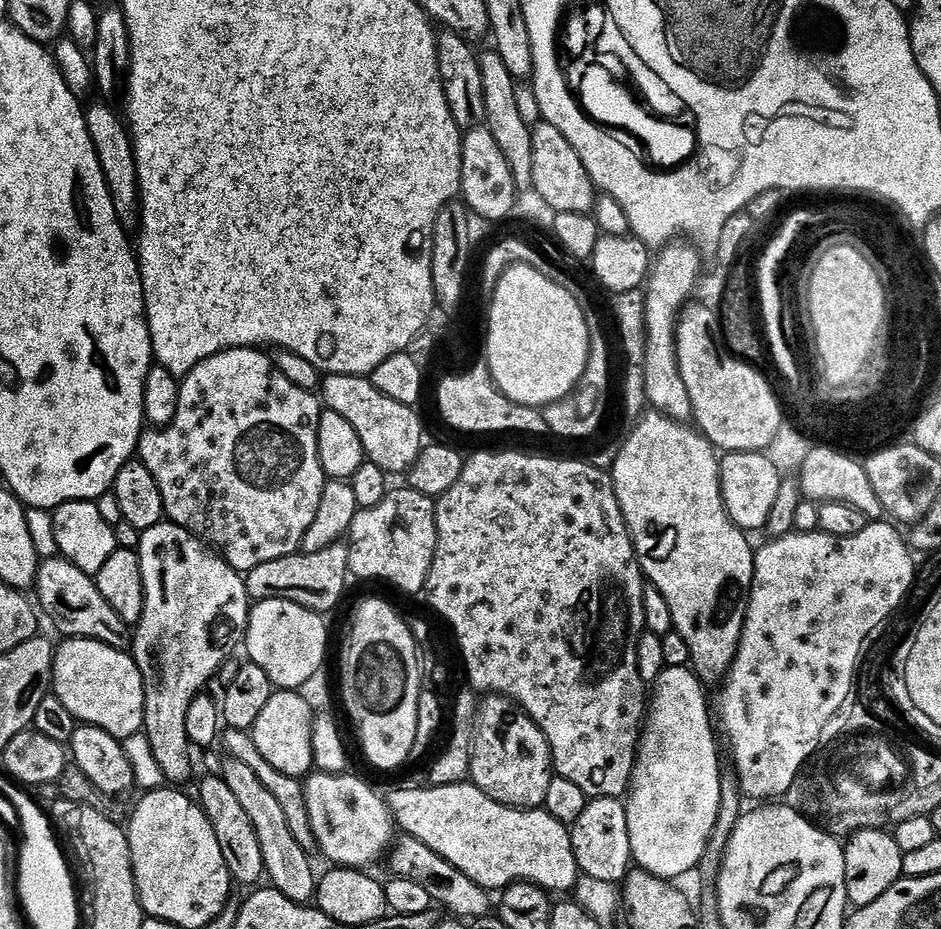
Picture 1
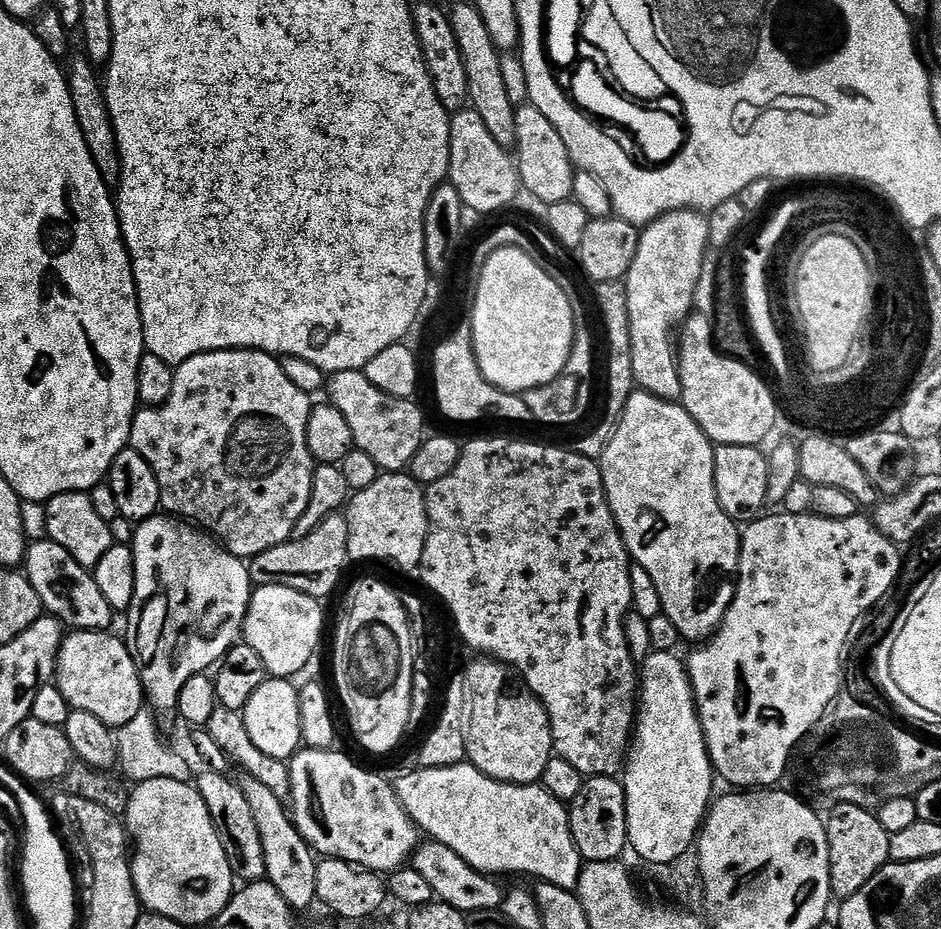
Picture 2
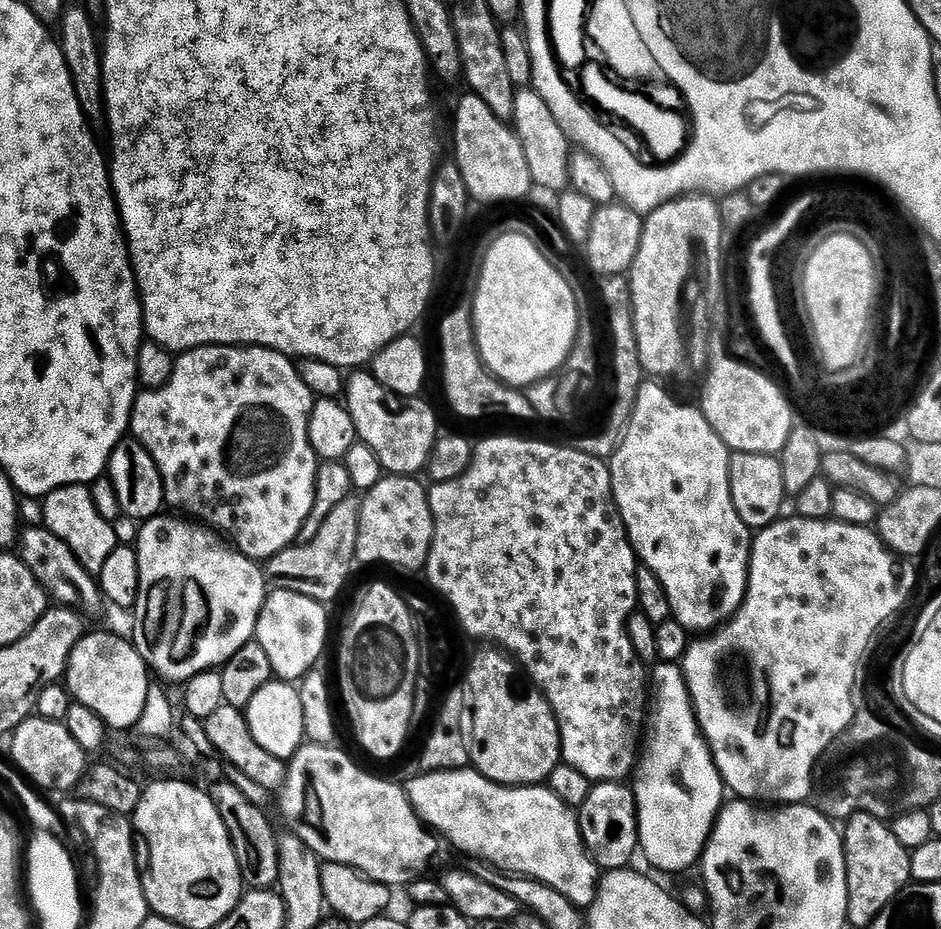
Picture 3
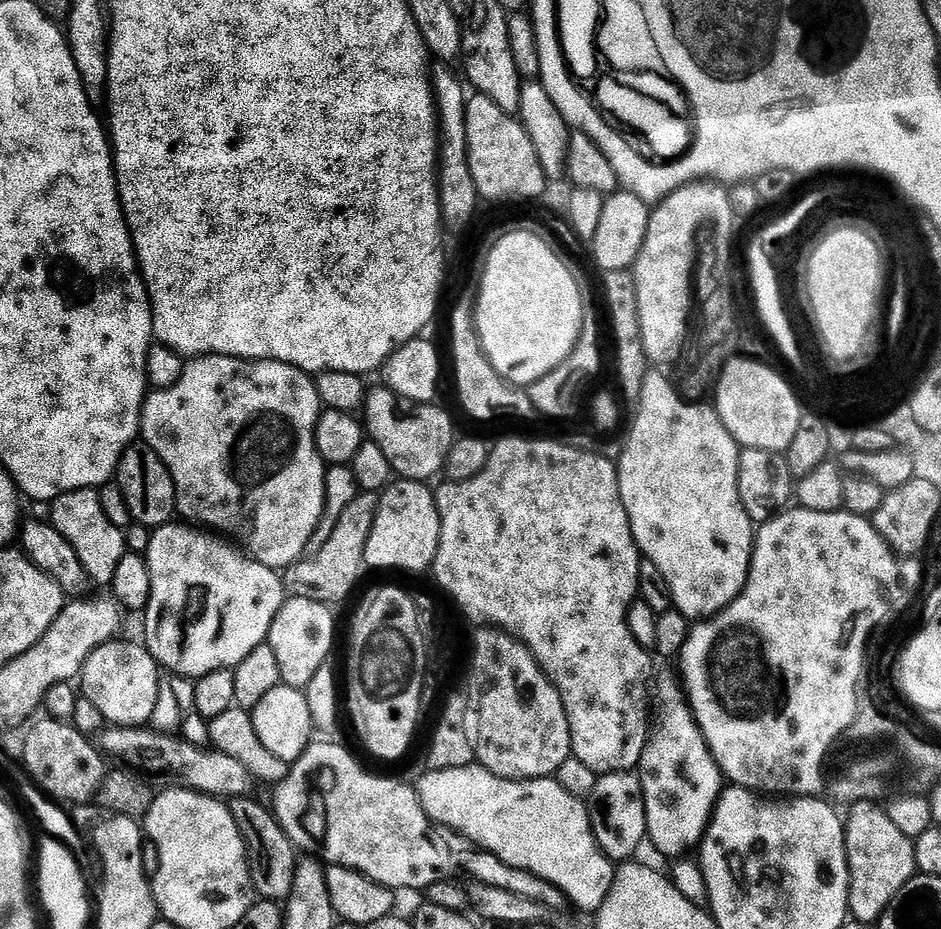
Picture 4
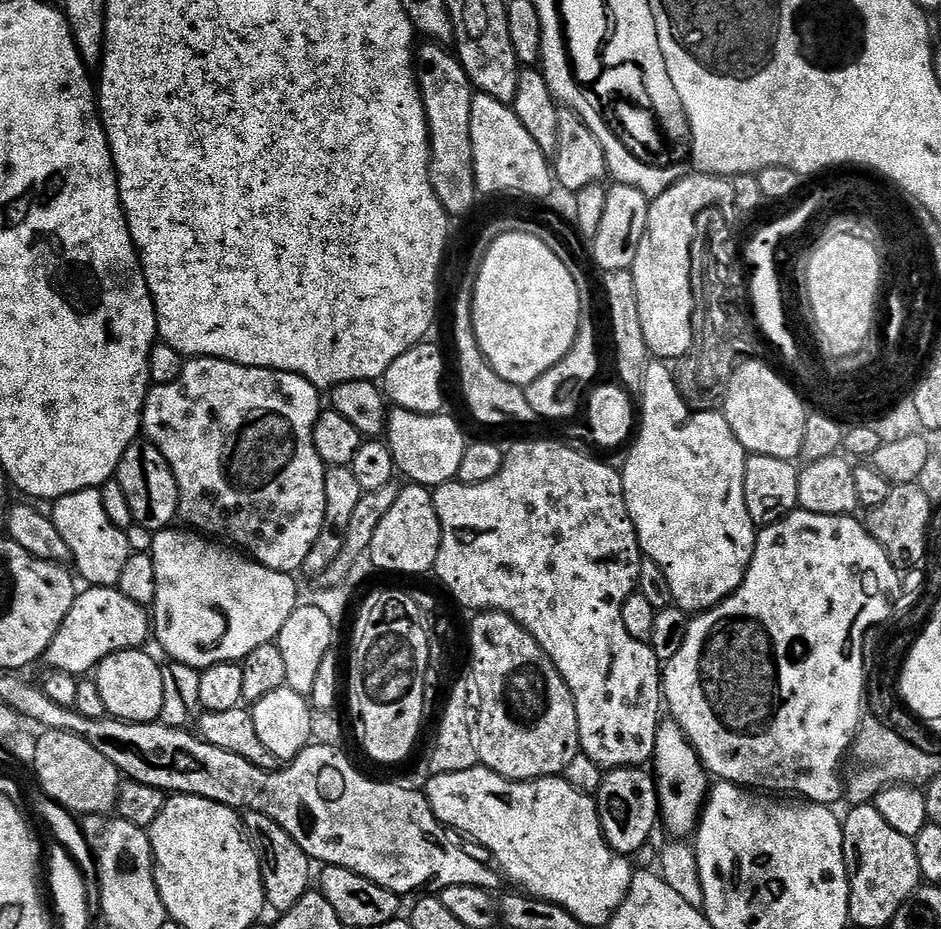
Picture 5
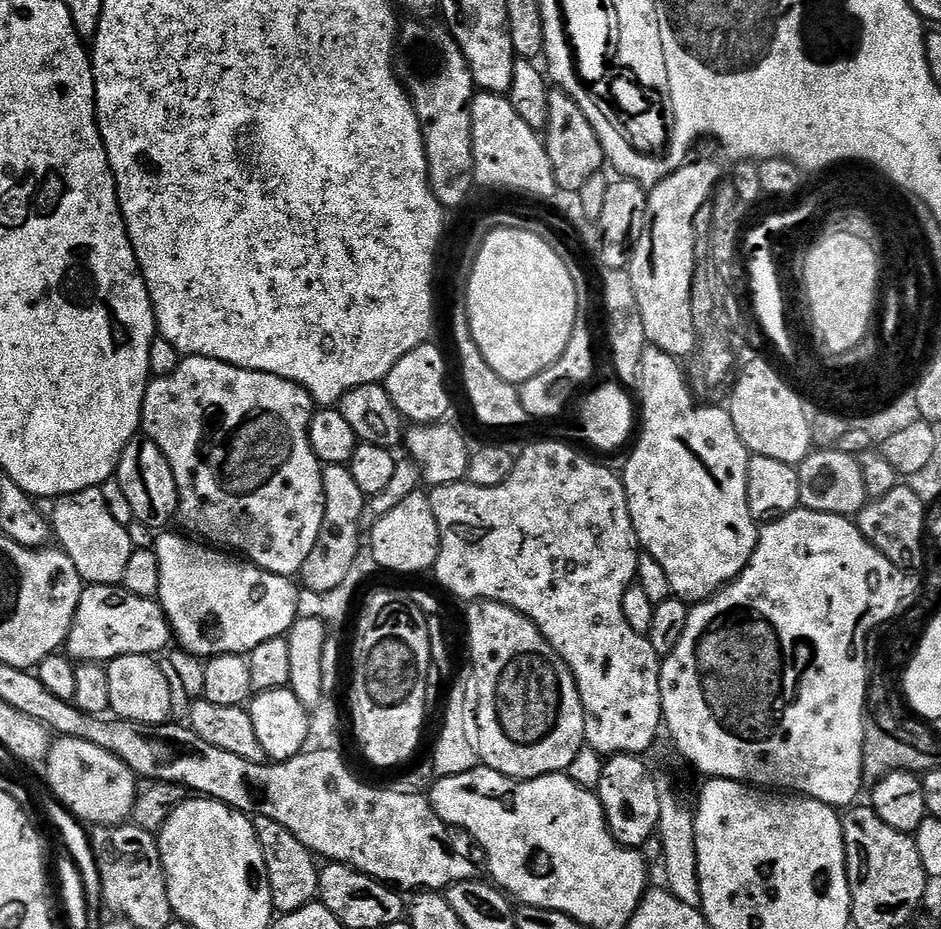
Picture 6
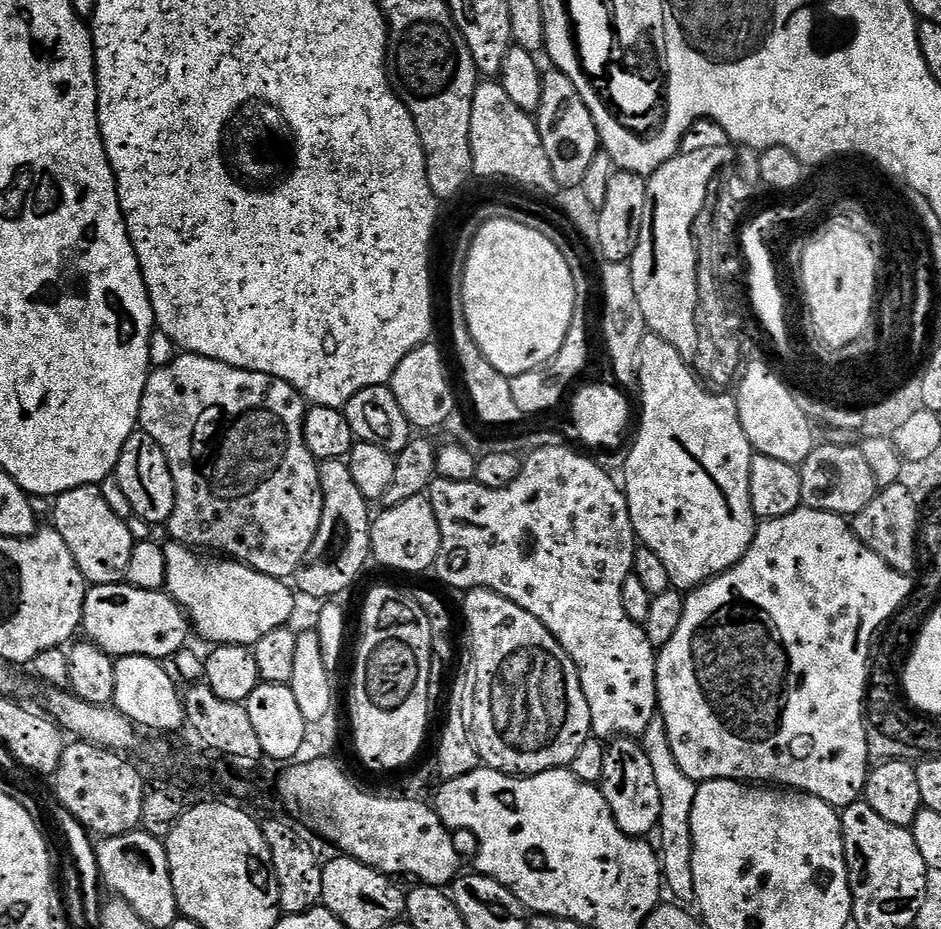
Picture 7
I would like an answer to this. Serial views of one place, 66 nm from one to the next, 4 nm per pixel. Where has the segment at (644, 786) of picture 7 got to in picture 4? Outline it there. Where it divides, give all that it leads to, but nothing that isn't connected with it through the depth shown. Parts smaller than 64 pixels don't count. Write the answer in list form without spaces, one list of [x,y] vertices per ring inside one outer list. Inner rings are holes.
[[[610,772],[601,775],[586,803],[592,833],[596,835],[600,849],[608,855],[609,860],[624,862],[632,858],[648,835],[644,791],[639,775],[632,772]]]

